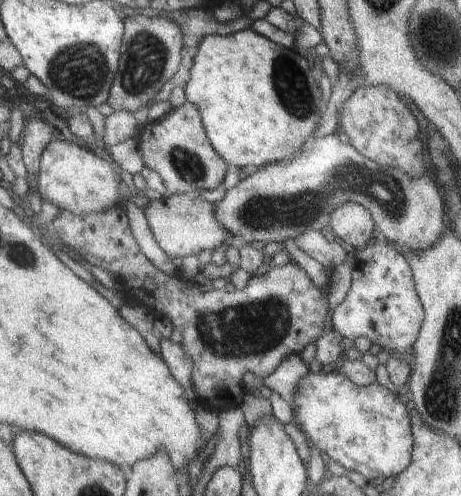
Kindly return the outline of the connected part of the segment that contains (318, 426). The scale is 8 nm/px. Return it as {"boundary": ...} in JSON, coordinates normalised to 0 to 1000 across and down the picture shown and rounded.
{"boundary":[[[735,746],[698,750],[666,750],[642,772],[636,804],[629,813],[633,827],[631,853],[659,875],[664,889],[690,913],[705,913],[714,925],[735,935],[751,950],[770,950],[796,968],[813,962],[857,962],[870,954],[887,933],[889,909],[896,897],[889,849],[883,825],[866,810],[859,792],[848,792],[824,774],[772,778]]]}

